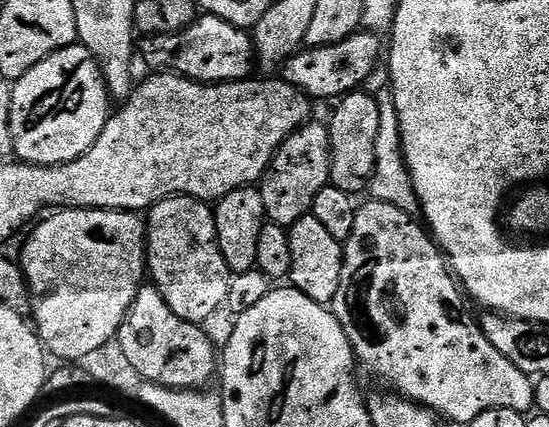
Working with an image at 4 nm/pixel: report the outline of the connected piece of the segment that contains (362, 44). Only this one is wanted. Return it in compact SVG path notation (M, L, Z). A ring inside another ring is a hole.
M360 31L333 46L306 48L286 64L286 80L314 100L342 98L360 88L370 73L378 68L379 57L383 55L383 47L381 51L378 39L374 32Z

